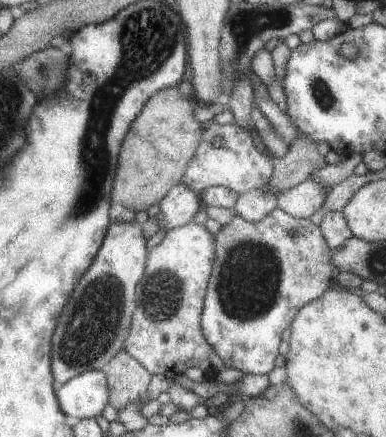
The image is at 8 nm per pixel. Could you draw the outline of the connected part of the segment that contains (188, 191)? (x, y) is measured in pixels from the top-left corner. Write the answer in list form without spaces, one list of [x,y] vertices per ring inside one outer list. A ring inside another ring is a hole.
[[[182,181],[177,183],[159,202],[160,212],[155,217],[149,217],[142,225],[144,237],[150,239],[159,231],[170,231],[174,227],[191,223],[192,218],[199,212],[201,200],[199,195]]]

